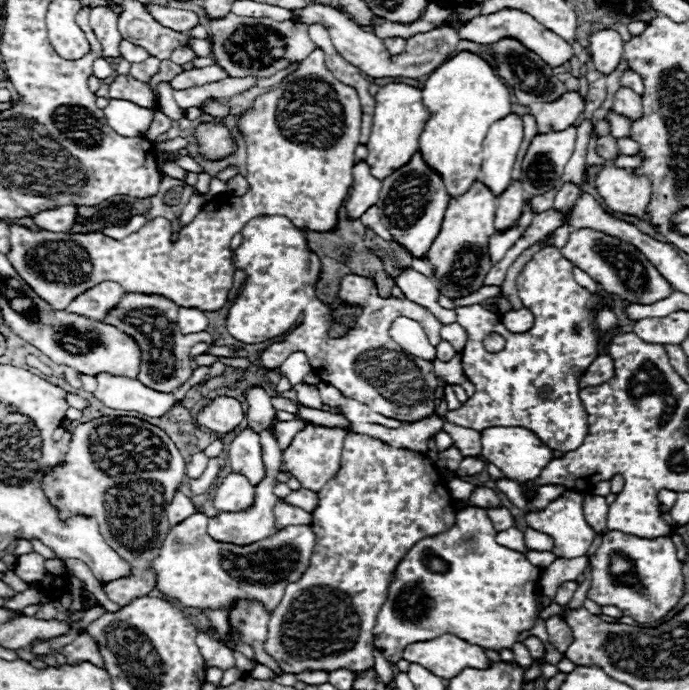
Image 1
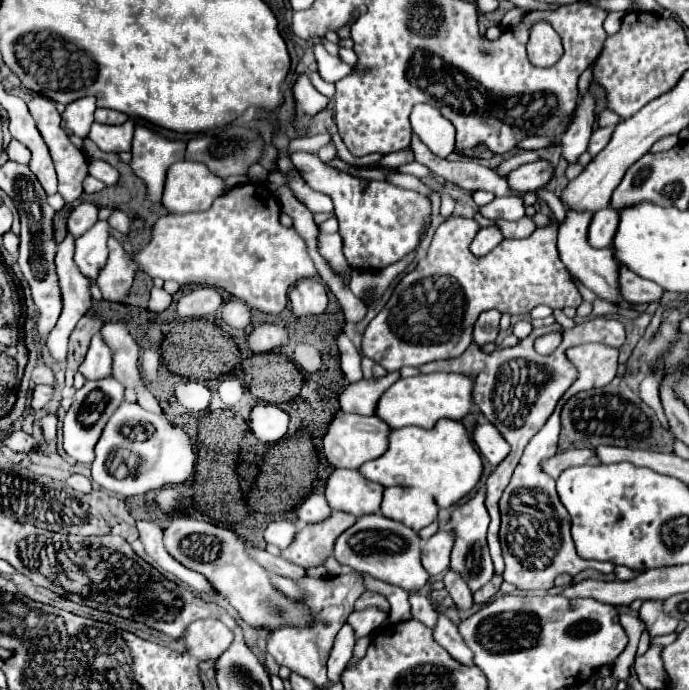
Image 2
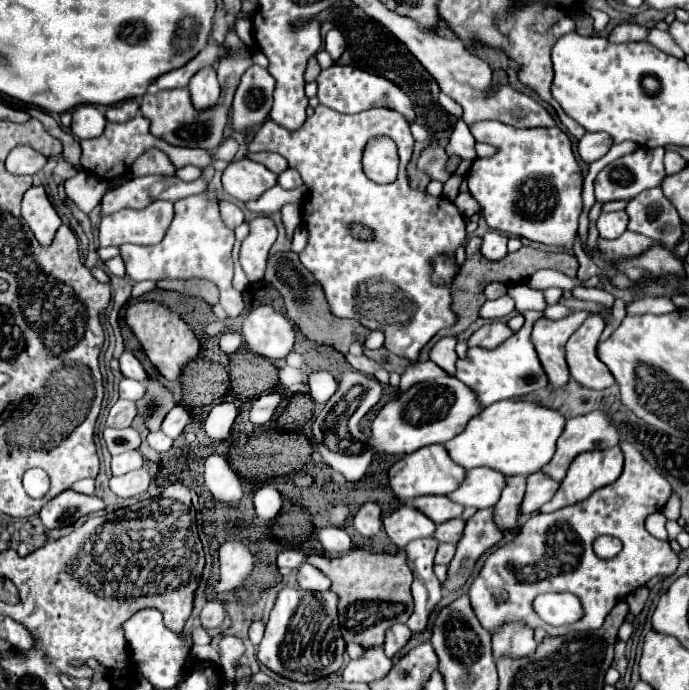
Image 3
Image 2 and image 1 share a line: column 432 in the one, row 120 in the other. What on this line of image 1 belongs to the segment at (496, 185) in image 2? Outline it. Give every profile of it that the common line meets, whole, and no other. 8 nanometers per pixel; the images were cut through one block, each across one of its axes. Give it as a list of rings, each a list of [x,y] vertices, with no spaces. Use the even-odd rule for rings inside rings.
[[[156,112],[154,114],[154,122],[152,122],[152,126],[148,128],[148,132],[144,134],[150,142],[154,142],[160,134],[164,134],[164,132],[168,132],[172,128],[172,120],[168,118],[168,116],[164,116],[162,112]]]

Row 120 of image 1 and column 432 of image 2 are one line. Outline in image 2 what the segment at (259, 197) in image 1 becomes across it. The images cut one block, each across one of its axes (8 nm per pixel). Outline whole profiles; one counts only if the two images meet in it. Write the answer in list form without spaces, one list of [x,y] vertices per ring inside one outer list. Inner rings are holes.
[[[452,216],[438,226],[426,258],[420,260],[418,266],[398,282],[386,306],[368,324],[368,330],[362,336],[362,354],[366,358],[378,362],[388,372],[400,370],[402,366],[418,368],[426,362],[460,356],[470,346],[472,326],[480,316],[480,312],[484,310],[496,308],[508,314],[528,314],[538,304],[546,304],[554,310],[564,306],[578,308],[582,304],[582,296],[574,284],[574,276],[570,274],[570,270],[566,270],[556,250],[556,234],[558,234],[556,216],[550,216],[548,226],[536,228],[524,240],[502,240],[492,252],[488,252],[482,258],[476,258],[468,248],[476,232],[478,224],[462,216]]]

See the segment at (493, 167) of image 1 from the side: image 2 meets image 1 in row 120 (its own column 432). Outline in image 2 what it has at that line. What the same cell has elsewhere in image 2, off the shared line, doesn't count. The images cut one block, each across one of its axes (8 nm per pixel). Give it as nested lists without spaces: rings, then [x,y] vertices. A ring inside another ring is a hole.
[[[392,486],[384,490],[380,512],[412,530],[422,530],[438,518],[438,510],[438,504],[426,492],[406,486]]]

